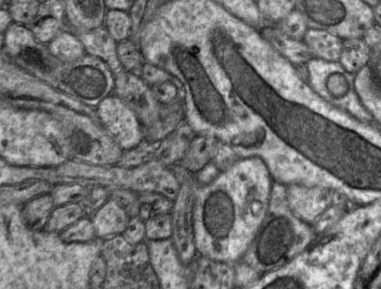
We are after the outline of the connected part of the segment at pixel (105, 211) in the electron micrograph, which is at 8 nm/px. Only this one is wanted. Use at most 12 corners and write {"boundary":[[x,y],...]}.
{"boundary":[[108,199],[91,217],[97,239],[124,234],[129,216]]}

